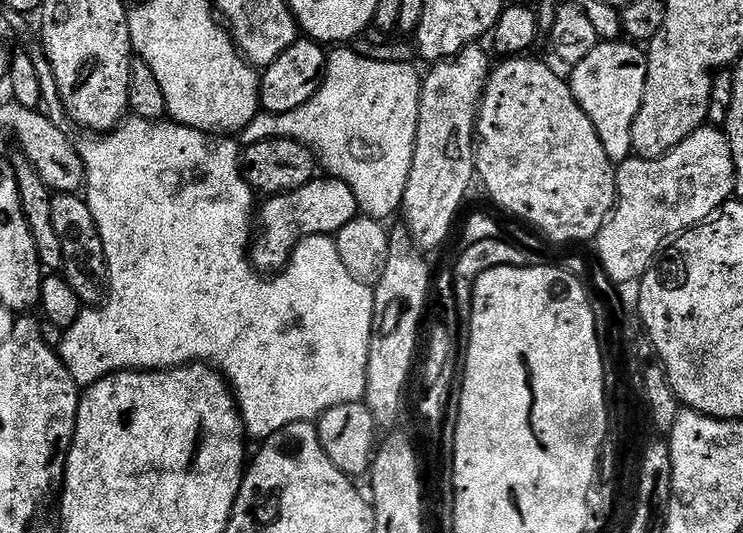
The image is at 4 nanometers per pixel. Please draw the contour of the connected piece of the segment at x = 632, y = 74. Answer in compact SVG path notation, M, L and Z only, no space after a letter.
M636 42L623 43L597 43L596 48L586 54L586 58L575 61L573 68L576 69L570 75L574 98L582 106L586 118L590 118L602 142L602 150L606 150L609 160L613 162L627 160L633 155L632 127L642 106L642 94L648 73L645 49Z

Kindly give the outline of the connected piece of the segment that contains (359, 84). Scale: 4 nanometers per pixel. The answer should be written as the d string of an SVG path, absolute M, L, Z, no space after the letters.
M336 50L330 56L330 71L323 77L321 86L318 91L314 93L306 102L302 102L302 106L298 106L292 111L288 111L286 114L276 114L272 112L260 111L251 120L251 122L245 127L240 136L241 141L245 145L257 144L258 142L274 139L289 139L297 141L304 145L305 148L315 150L324 155L324 164L322 160L322 168L325 168L327 175L332 178L339 177L339 179L345 180L346 183L352 187L352 193L356 195L357 209L365 217L372 217L373 220L379 222L386 221L387 216L392 216L401 211L404 203L404 191L406 190L406 182L410 178L410 170L414 166L414 146L416 145L416 139L418 138L418 122L420 121L420 90L422 87L421 73L416 73L411 68L411 63L405 62L403 64L395 64L389 60L383 58L377 58L377 60L367 60L364 56L355 56L352 52L340 52L344 50Z

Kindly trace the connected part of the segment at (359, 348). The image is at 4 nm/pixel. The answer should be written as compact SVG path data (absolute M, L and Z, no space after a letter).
M136 122L132 132L119 132L105 135L103 138L92 138L96 140L79 141L78 144L78 151L84 163L83 191L88 192L88 212L92 216L94 232L100 235L98 246L104 252L106 296L109 296L109 300L100 320L81 318L63 333L64 341L58 344L58 355L68 377L75 384L82 385L84 382L98 382L109 374L129 370L171 370L181 366L192 366L197 362L211 366L219 370L230 385L240 413L243 431L249 432L257 442L267 440L278 430L297 424L299 420L311 421L327 408L361 403L367 394L374 292L371 287L364 287L361 282L356 282L347 272L336 248L335 239L327 236L304 237L291 249L292 265L281 276L276 276L273 280L259 280L260 276L254 271L246 255L248 239L252 236L252 207L255 206L257 197L242 171L241 145L235 140L236 145L232 138L209 139L199 128L177 126L172 122Z

